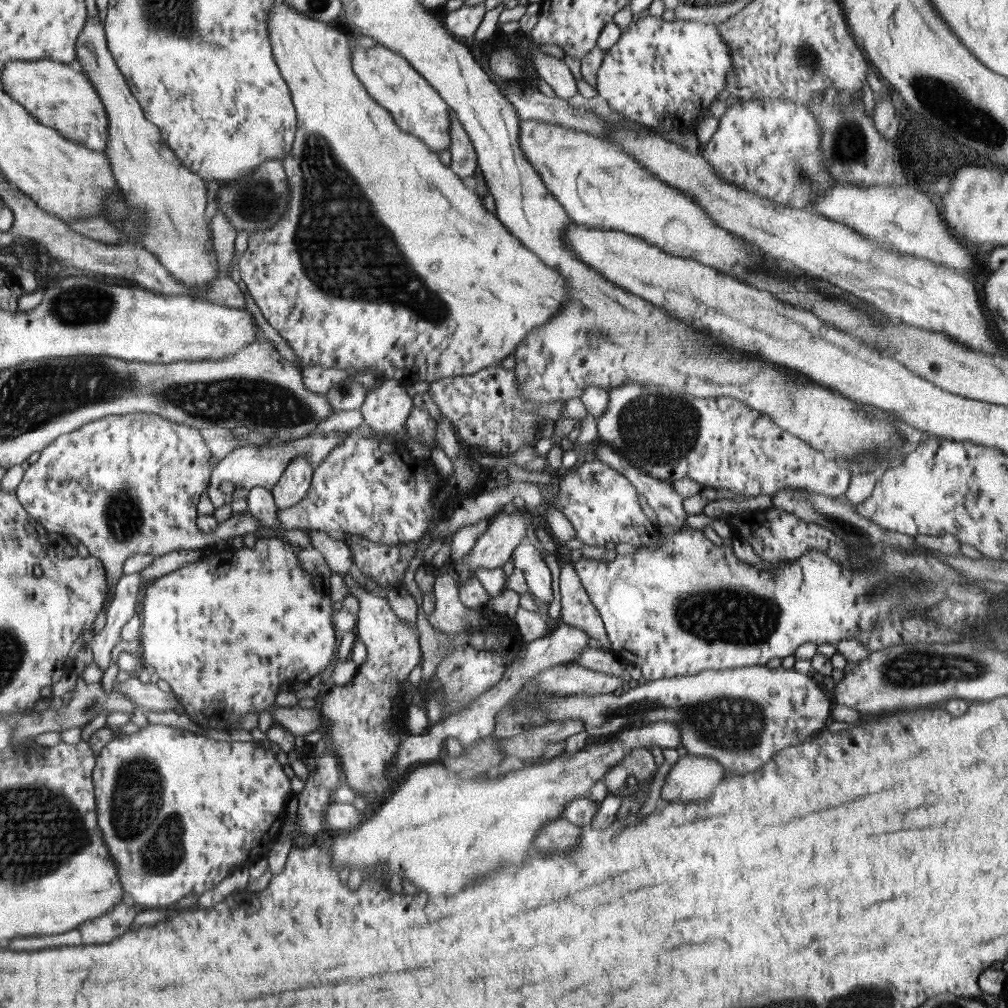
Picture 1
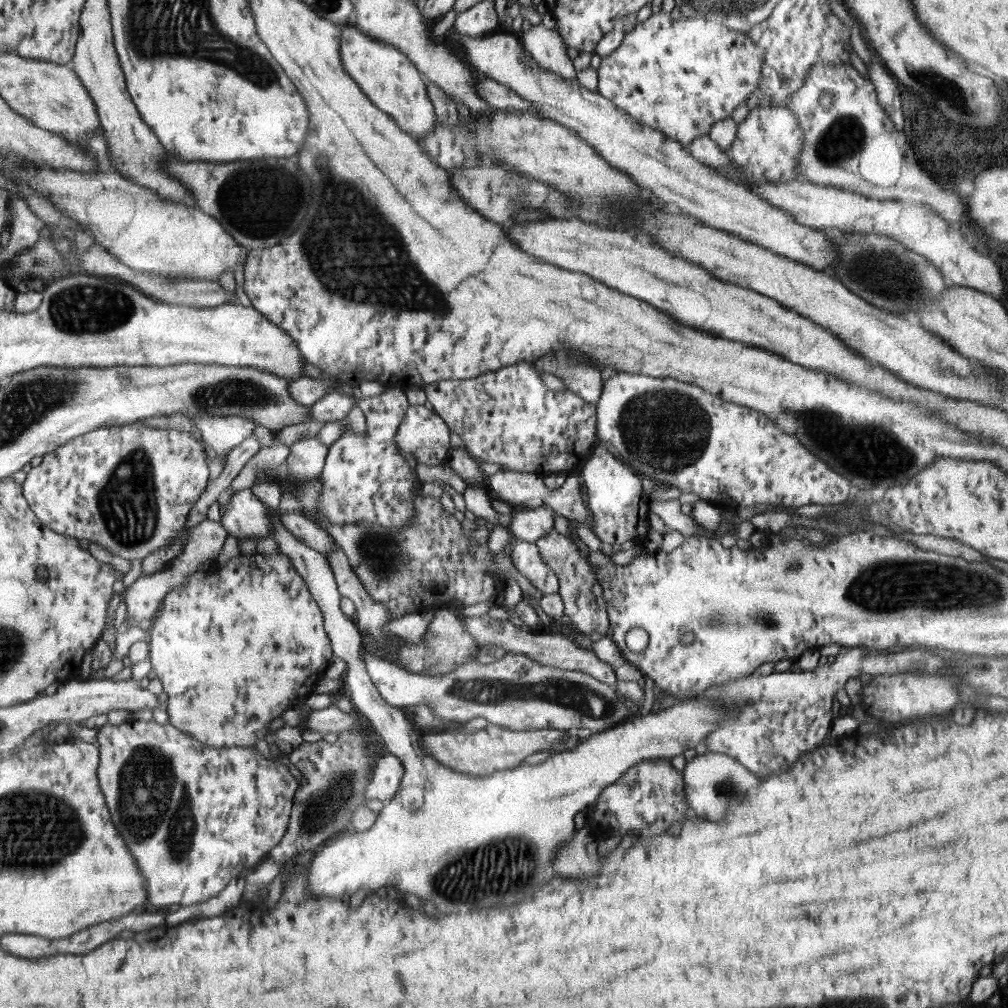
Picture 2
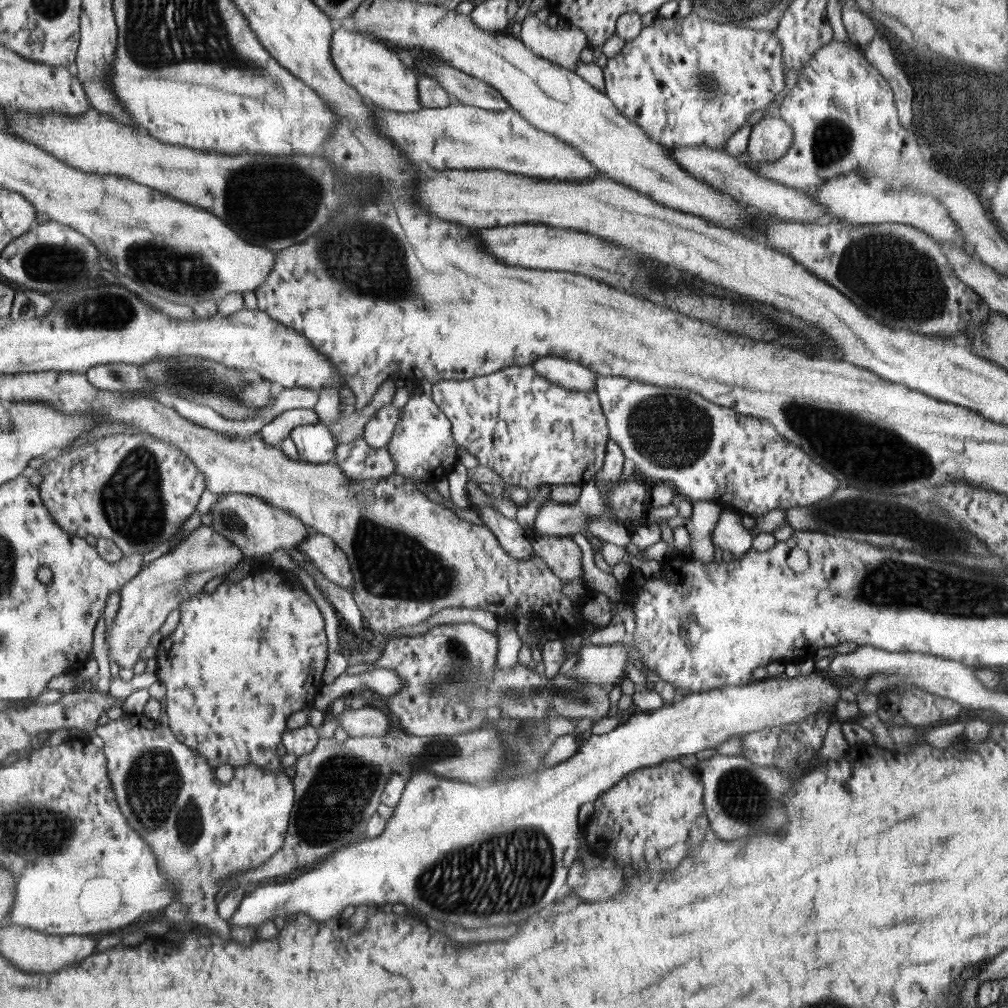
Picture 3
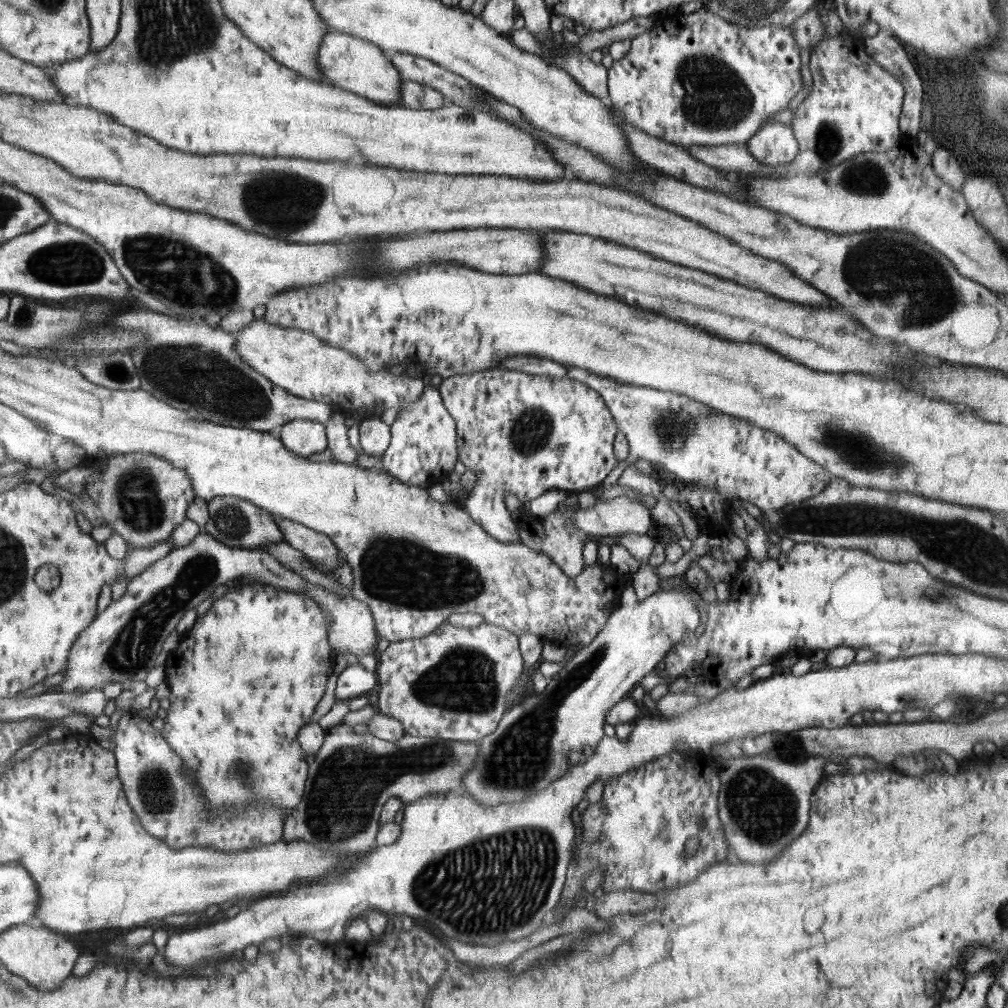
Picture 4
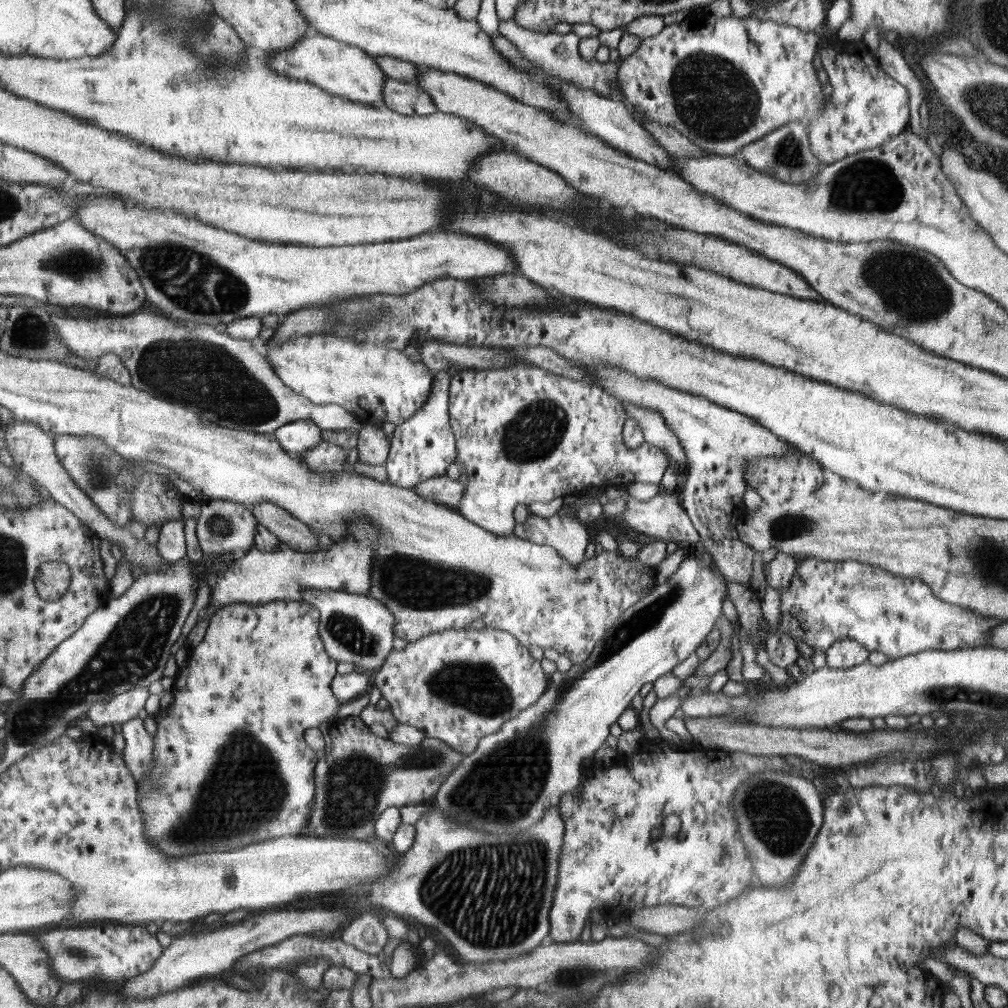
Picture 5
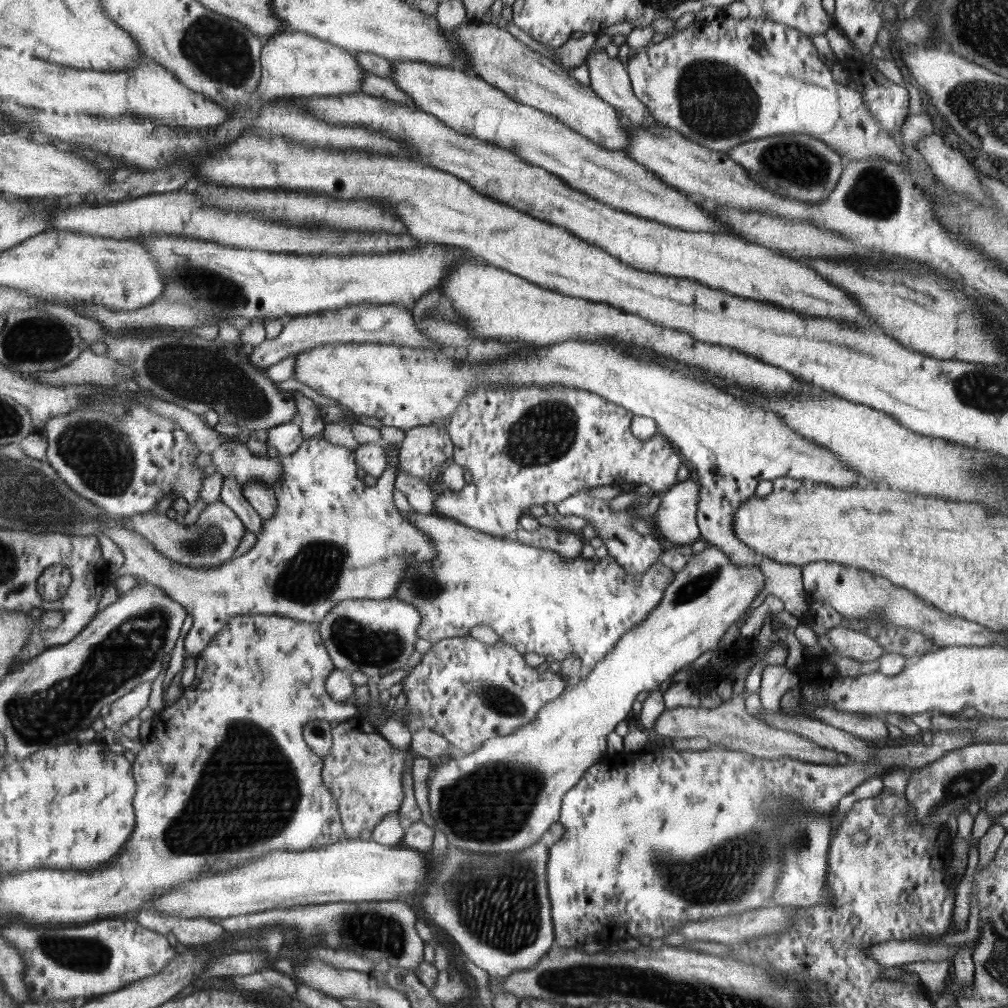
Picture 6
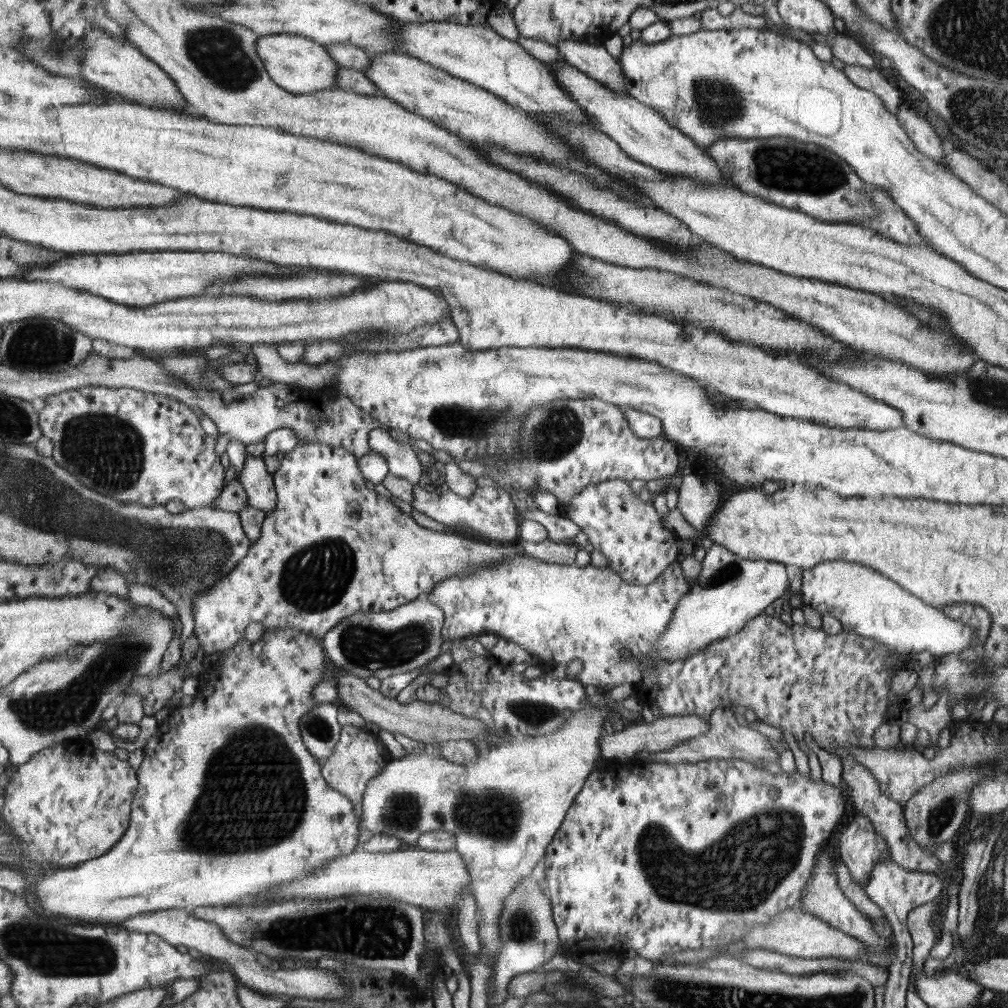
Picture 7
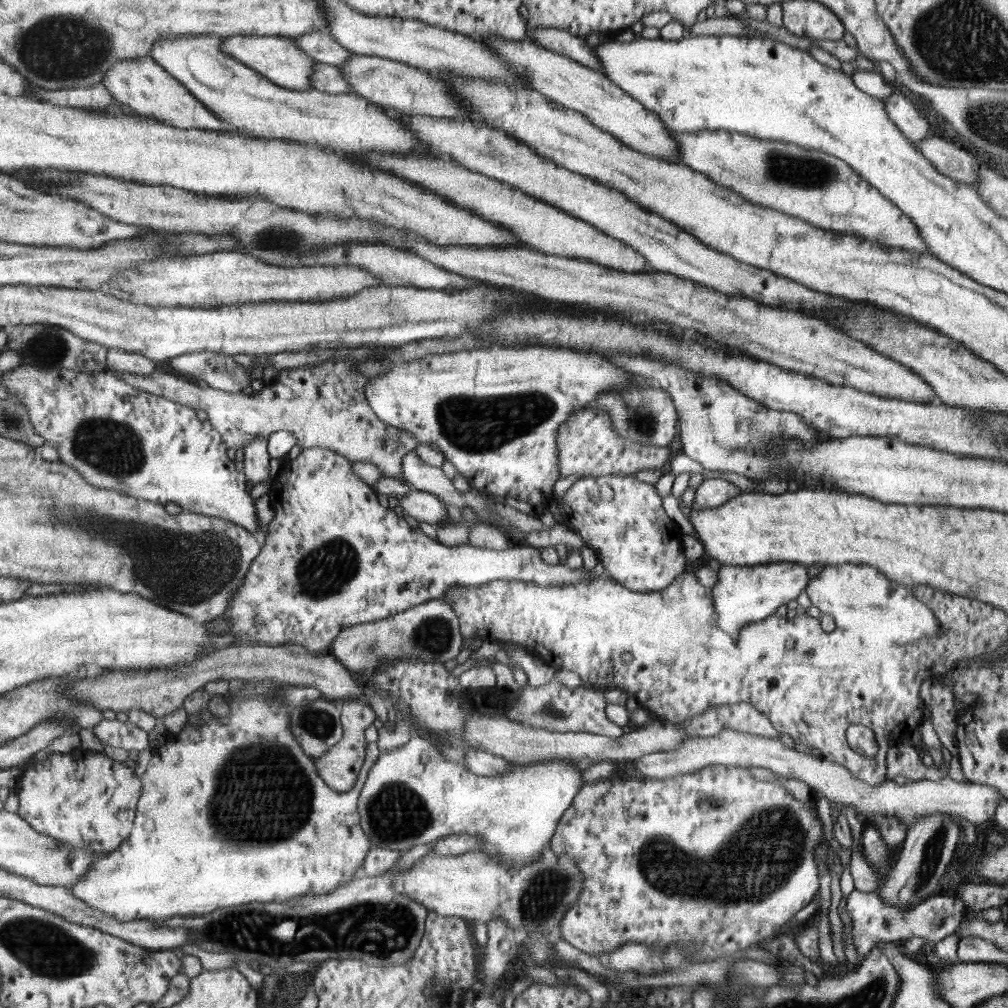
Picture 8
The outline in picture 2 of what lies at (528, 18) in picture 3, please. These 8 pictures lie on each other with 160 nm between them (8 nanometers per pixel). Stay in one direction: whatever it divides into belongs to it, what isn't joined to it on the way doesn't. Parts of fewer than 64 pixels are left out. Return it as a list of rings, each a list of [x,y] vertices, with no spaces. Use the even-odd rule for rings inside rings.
[[[539,24],[523,32],[523,43],[543,69],[554,71],[565,79],[576,78],[574,64],[566,54],[566,42],[558,30]]]

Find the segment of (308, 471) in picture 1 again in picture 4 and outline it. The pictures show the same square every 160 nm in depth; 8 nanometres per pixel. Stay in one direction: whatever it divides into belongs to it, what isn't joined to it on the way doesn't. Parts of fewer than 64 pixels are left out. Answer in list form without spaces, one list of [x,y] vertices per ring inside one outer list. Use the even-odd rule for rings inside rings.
[[[292,421],[280,428],[277,434],[289,451],[301,457],[307,458],[328,449],[325,426],[315,421]]]

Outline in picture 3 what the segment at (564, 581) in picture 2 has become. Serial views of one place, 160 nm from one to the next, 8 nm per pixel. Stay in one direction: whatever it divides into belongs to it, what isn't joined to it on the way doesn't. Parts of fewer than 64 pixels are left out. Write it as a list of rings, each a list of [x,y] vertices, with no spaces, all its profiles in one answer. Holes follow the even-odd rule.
[[[524,528],[536,556],[547,562],[558,578],[569,582],[583,580],[581,548],[572,537],[546,536]]]

